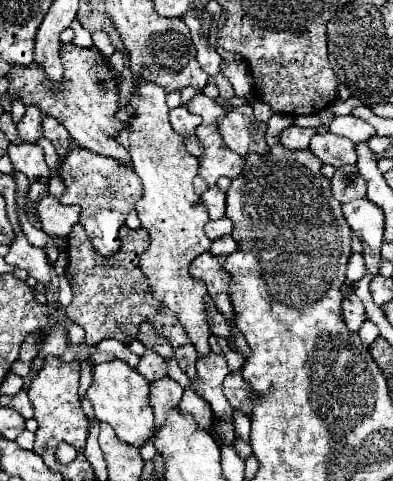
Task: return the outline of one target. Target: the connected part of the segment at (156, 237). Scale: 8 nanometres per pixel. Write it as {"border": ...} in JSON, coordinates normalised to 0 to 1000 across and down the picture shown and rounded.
{"border":[[[354,164],[333,185],[328,222],[344,231],[323,252],[323,264],[298,281],[298,293],[328,314],[333,347],[364,380],[364,410],[349,418],[344,439],[364,476],[379,480],[379,518],[359,530],[359,559],[369,563],[394,617],[435,647],[450,651],[455,667],[476,684],[486,713],[506,738],[527,738],[532,726],[532,676],[527,642],[517,617],[527,597],[491,580],[481,568],[481,547],[532,522],[532,493],[517,484],[517,468],[532,459],[527,439],[491,397],[491,368],[501,364],[506,331],[471,314],[466,285],[435,268],[430,222],[420,214],[415,181]]]}

